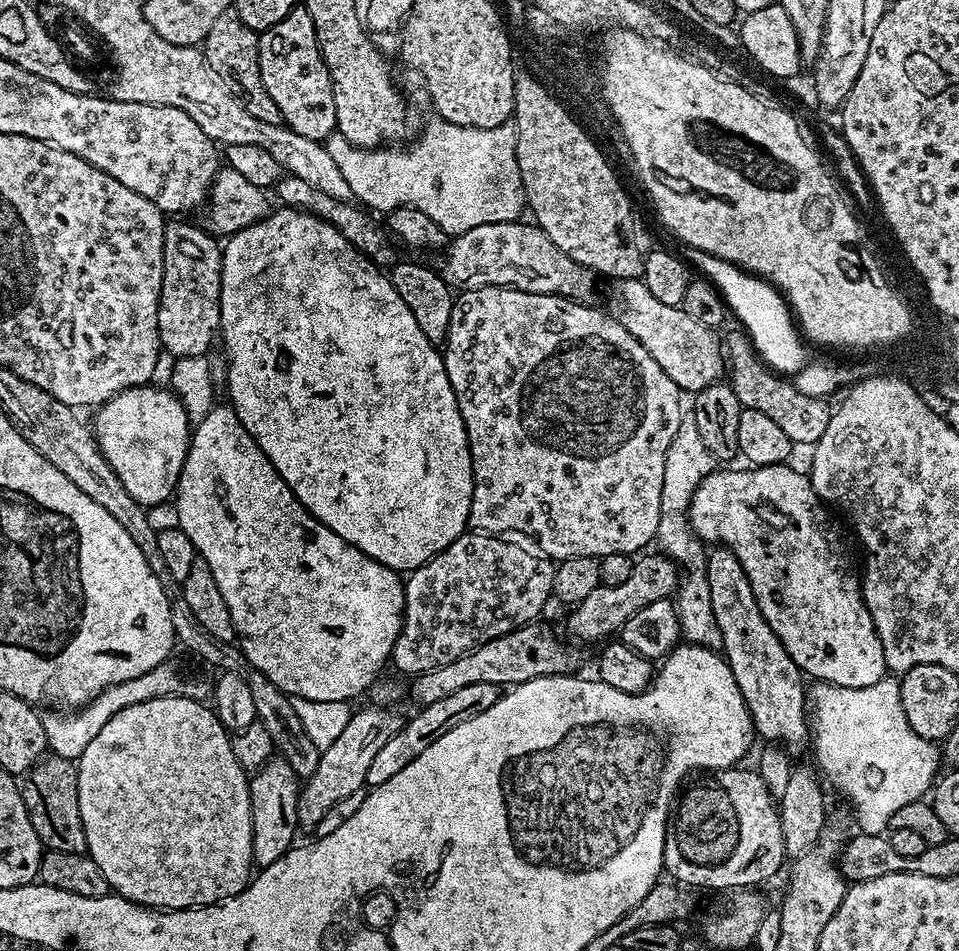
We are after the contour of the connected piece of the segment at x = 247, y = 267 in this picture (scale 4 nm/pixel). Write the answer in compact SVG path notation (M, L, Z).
M280 206L277 209L277 212L276 209L269 211L266 218L254 222L254 226L246 226L242 230L238 230L233 236L227 237L222 244L219 335L222 340L224 336L224 344L228 347L228 380L232 383L231 407L235 408L236 417L240 419L242 426L252 435L254 442L258 442L258 446L266 454L266 458L270 458L270 462L276 467L280 477L288 483L292 493L300 499L302 506L311 516L318 518L330 530L334 530L334 534L338 534L338 538L350 542L358 550L362 550L362 554L374 558L382 566L393 568L394 571L401 574L407 574L413 568L422 567L430 557L437 556L439 552L446 550L446 546L450 546L450 542L454 542L468 528L468 515L472 501L472 452L468 449L466 426L462 422L456 395L450 386L450 378L446 374L443 355L438 351L437 345L431 344L426 338L426 334L422 334L422 329L418 327L414 314L410 314L410 306L406 306L406 302L402 302L402 294L398 294L398 290L394 290L391 279L367 256L363 256L353 244L346 242L346 238L342 238L342 234L338 234L338 230L334 230L334 226L330 226L330 222L317 216L311 216L309 212L299 212L296 208Z

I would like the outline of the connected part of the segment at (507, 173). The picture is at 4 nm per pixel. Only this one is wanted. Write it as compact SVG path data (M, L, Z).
M433 118L425 126L420 140L414 141L409 148L355 148L338 131L323 141L323 146L330 158L334 158L342 178L346 178L349 183L353 197L363 207L376 214L387 214L402 206L417 208L422 210L422 214L434 218L434 222L438 222L438 226L442 226L449 237L461 236L466 230L474 230L474 226L486 226L490 222L519 220L526 208L516 157L516 125L512 122L493 128L471 128Z

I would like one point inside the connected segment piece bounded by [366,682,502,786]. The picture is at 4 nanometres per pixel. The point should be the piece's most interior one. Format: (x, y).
(436, 718)

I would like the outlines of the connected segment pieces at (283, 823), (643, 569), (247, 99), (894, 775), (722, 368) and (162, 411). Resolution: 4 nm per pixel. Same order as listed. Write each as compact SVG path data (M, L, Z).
M281 758L270 759L261 768L251 773L248 789L252 803L252 863L257 869L278 862L278 858L282 858L297 843L296 832L298 833L300 828L298 802L301 787L302 780L291 769L290 762Z
M655 554L655 555L656 556L641 555L639 557L639 559L641 558L641 560L637 559L635 563L633 563L629 576L625 578L625 580L621 582L618 586L606 586L605 584L601 584L599 588L590 590L590 594L586 594L586 598L582 598L582 602L578 605L575 605L575 607L573 607L571 611L569 611L569 612L572 612L568 616L569 634L572 635L573 638L576 640L600 640L601 639L600 641L603 641L605 638L608 638L608 637L603 638L603 636L608 636L611 634L611 632L612 632L612 635L619 633L620 627L622 627L623 624L626 622L626 618L632 617L633 614L638 614L638 610L642 610L642 606L650 606L650 602L658 602L659 600L667 600L669 598L675 597L680 587L680 582L682 579L682 572L680 573L679 570L676 569L676 564L674 561L672 561L675 559L673 559L671 555L668 555L668 554Z
M235 7L227 8L225 12L218 14L214 26L210 26L210 34L206 34L202 51L210 70L214 70L214 74L218 74L218 78L222 78L233 93L244 101L247 112L254 114L258 122L281 123L280 111L274 98L270 98L270 94L266 94L266 86L262 86L259 35L253 28L246 26L246 22L242 22Z
M885 678L874 682L874 686L861 688L813 683L810 688L810 708L810 728L814 733L814 752L816 748L816 760L821 768L819 771L826 780L828 775L827 783L832 783L838 791L844 792L852 803L860 832L885 835L889 831L888 823L895 811L906 806L906 802L922 800L929 795L942 768L941 749L933 741L910 730L910 722L906 722L906 710L902 710L900 682L896 678Z
M643 279L621 280L620 297L616 300L615 315L622 326L646 346L650 358L662 366L669 376L685 393L695 394L706 386L721 383L726 372L726 361L721 337L717 329L702 326L682 307L666 306L666 302L658 302L650 290L646 290Z
M164 386L128 388L125 392L119 392L114 398L110 398L105 404L99 405L95 412L94 433L97 444L106 462L122 480L127 493L134 498L134 502L151 506L150 504L160 504L163 500L171 501L176 483L180 481L180 471L184 469L184 458L188 455L190 439L188 415L175 392Z

